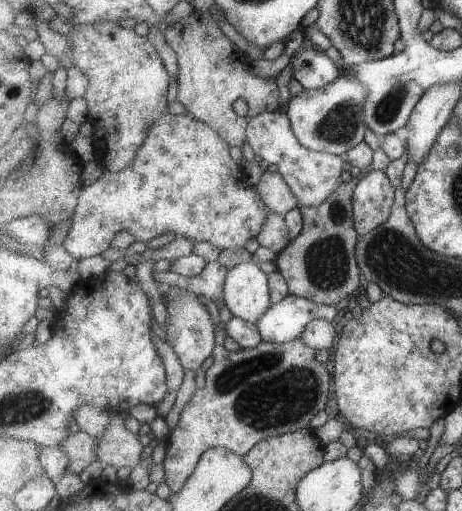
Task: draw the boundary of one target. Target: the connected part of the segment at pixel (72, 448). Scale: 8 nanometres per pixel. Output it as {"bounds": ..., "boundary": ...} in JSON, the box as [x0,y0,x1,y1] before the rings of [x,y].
{"bounds":[61,430,100,474],"boundary":[[[82,430],[68,436],[61,446],[66,454],[70,456],[70,466],[68,466],[67,473],[80,474],[92,462],[100,461],[100,458],[96,456],[96,452],[94,452],[98,442],[100,442],[98,437]]]}

